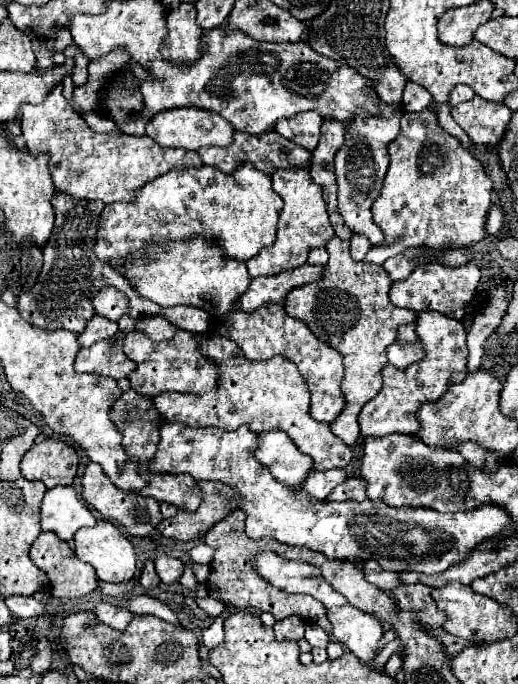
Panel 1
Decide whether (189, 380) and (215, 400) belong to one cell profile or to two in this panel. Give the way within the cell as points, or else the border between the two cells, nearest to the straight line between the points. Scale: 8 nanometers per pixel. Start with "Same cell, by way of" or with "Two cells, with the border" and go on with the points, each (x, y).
Two cells, with the border (153, 398), (167, 392), (200, 396), (218, 388), (219, 365), (213, 359), (202, 355), (197, 335)

